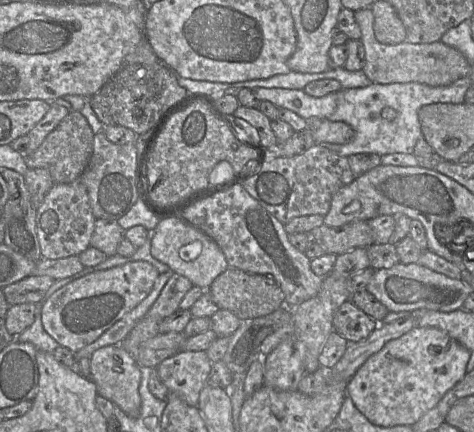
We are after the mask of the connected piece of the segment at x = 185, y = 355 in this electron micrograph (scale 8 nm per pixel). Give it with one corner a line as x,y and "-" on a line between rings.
180,350
164,359
156,369
169,392
178,395
186,404
198,407
211,365
205,351

